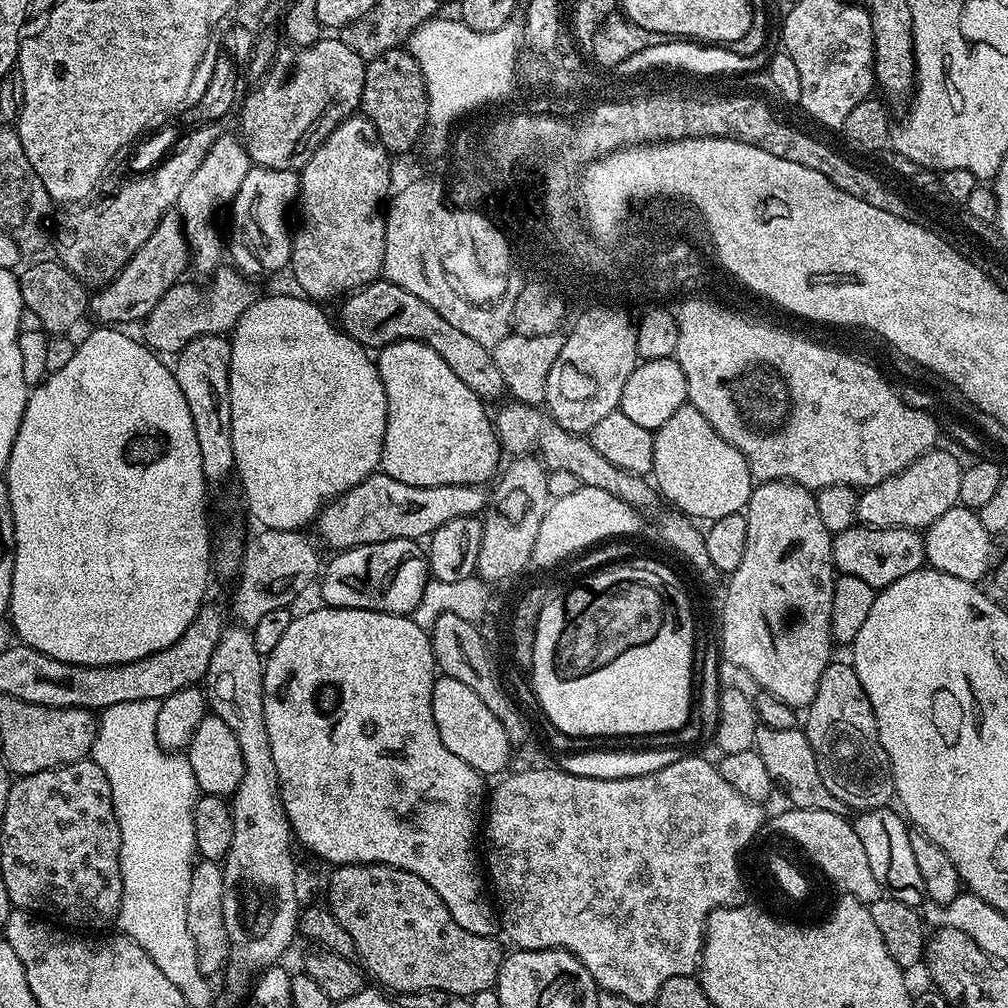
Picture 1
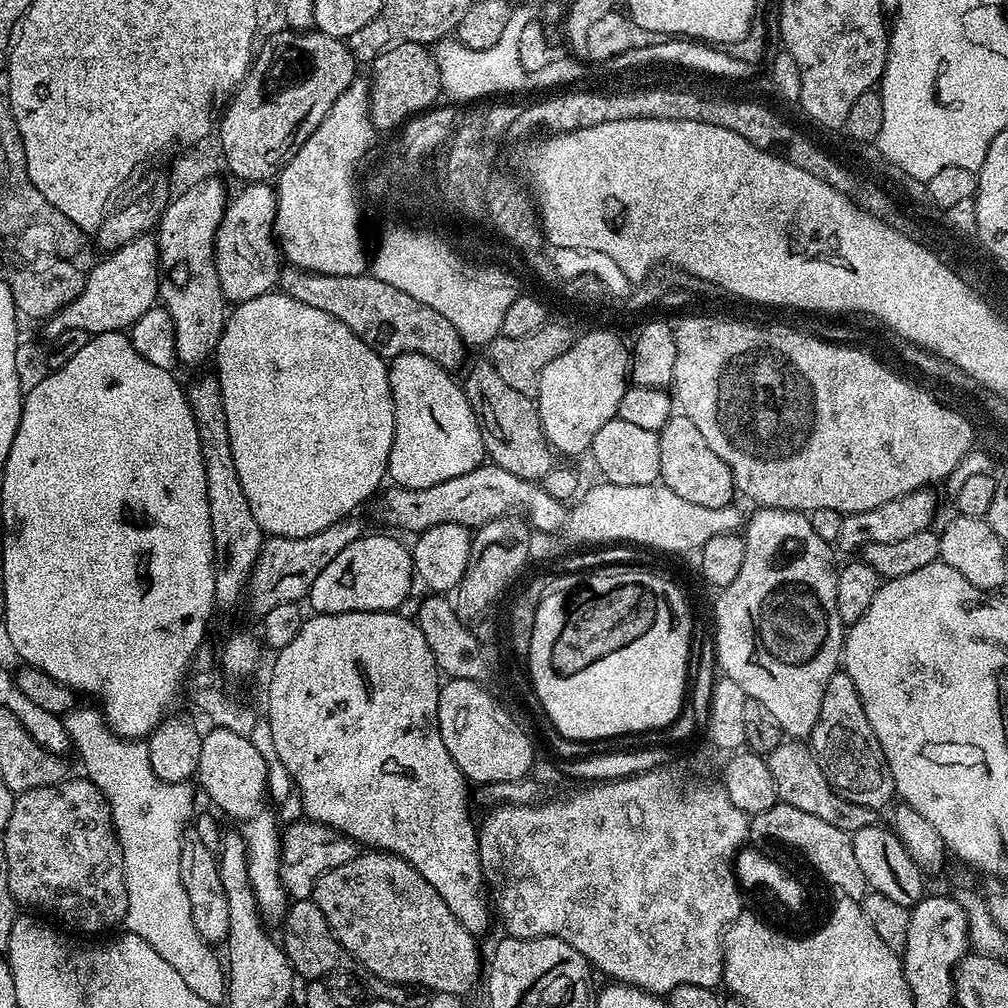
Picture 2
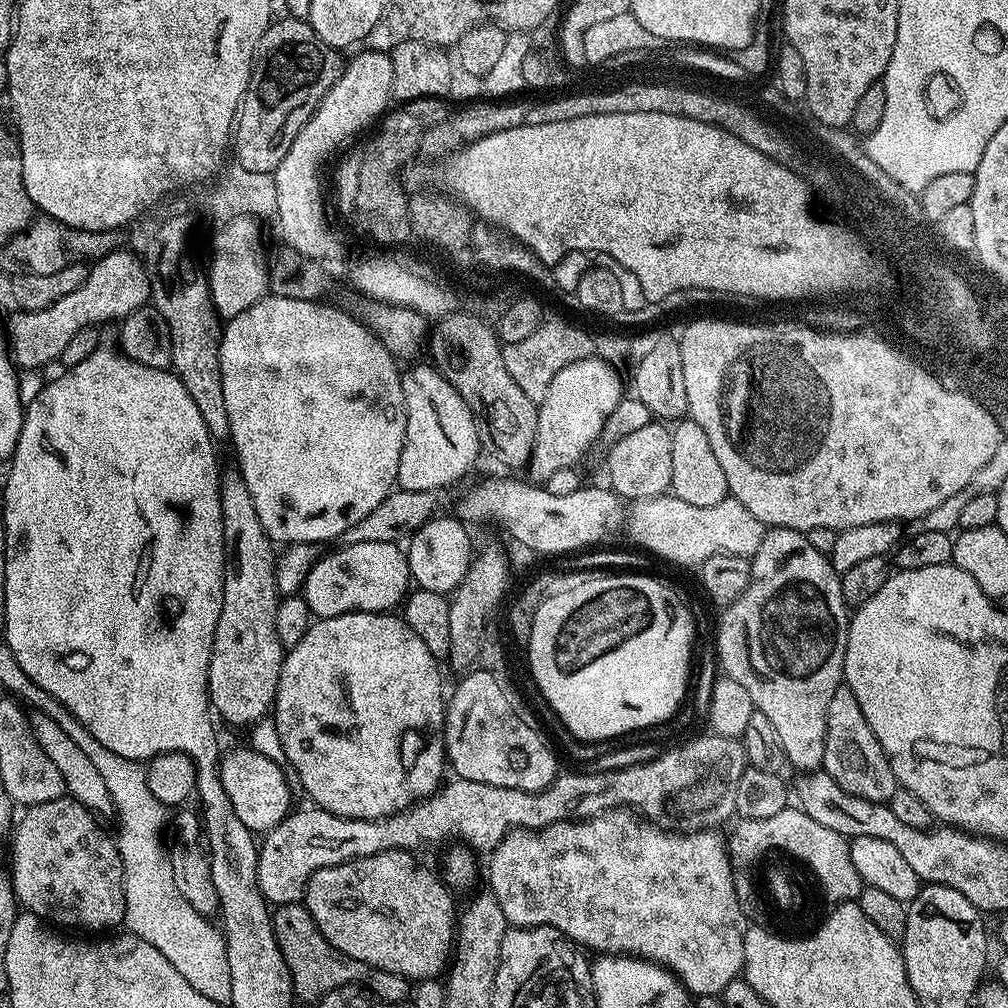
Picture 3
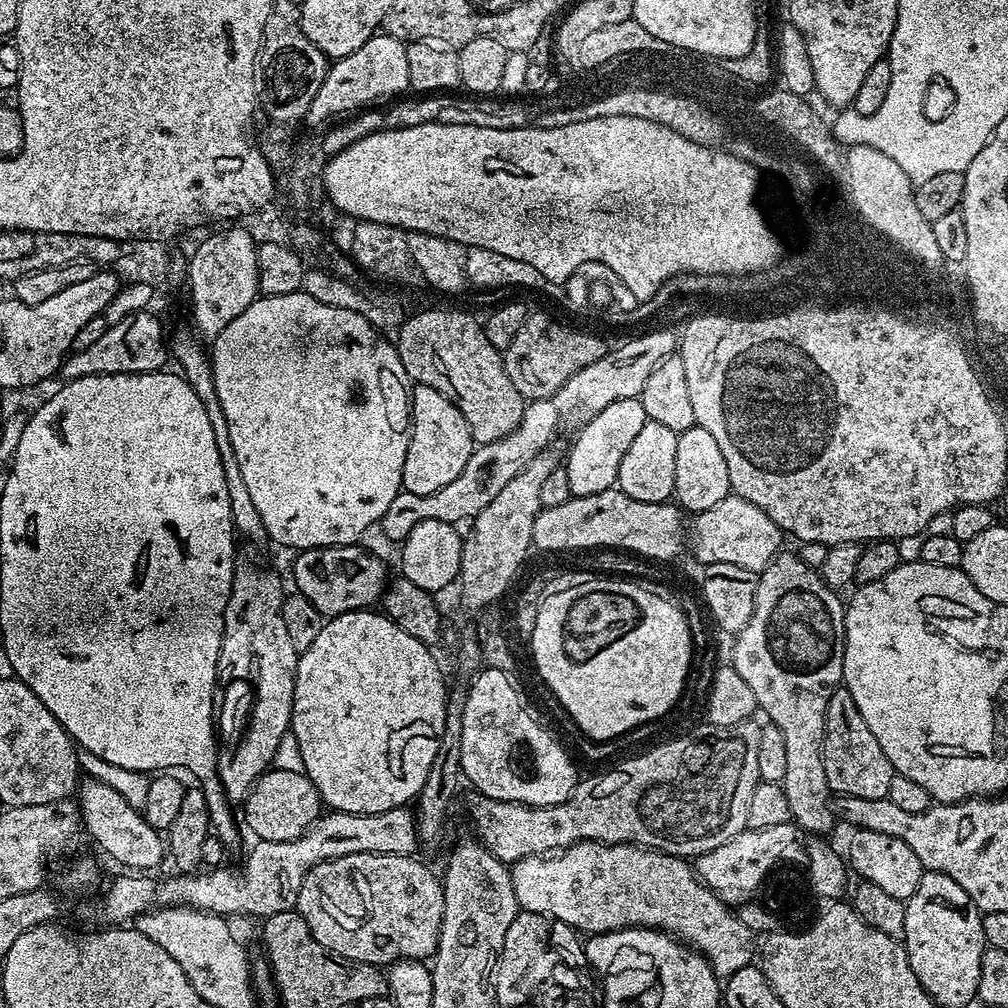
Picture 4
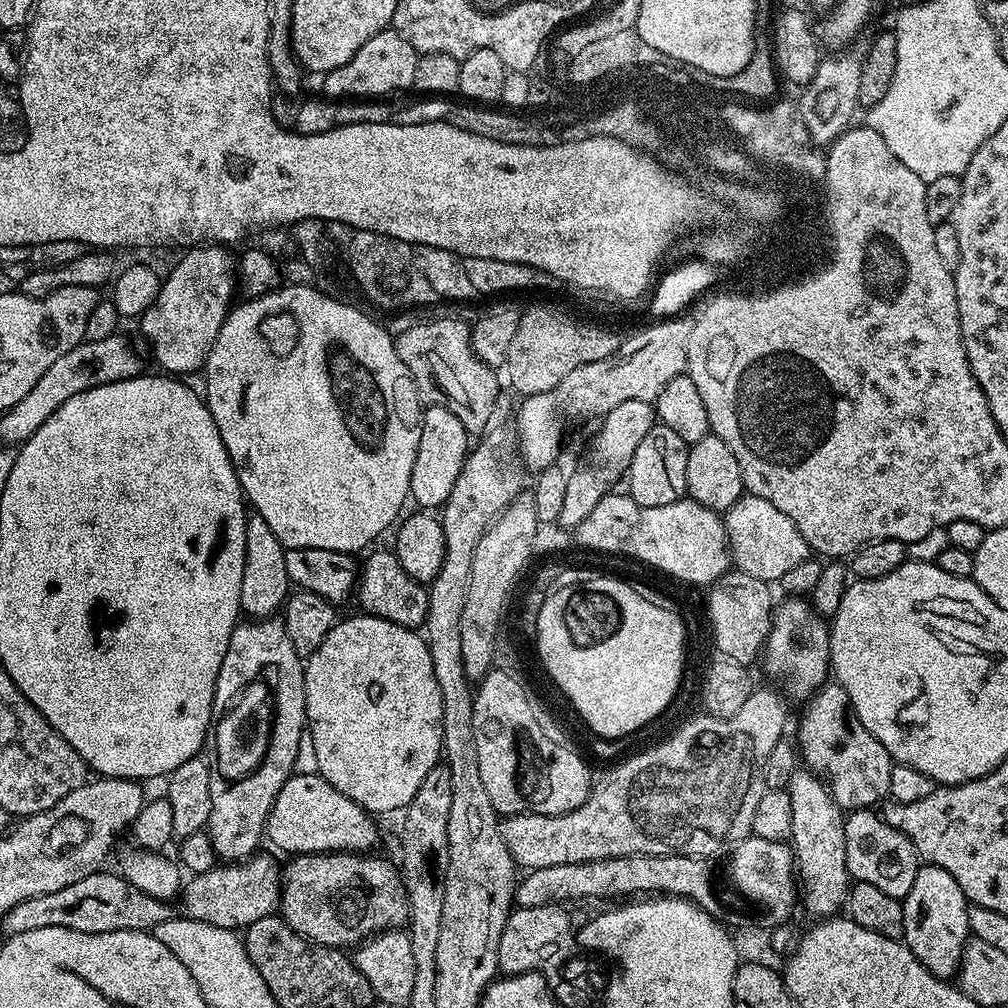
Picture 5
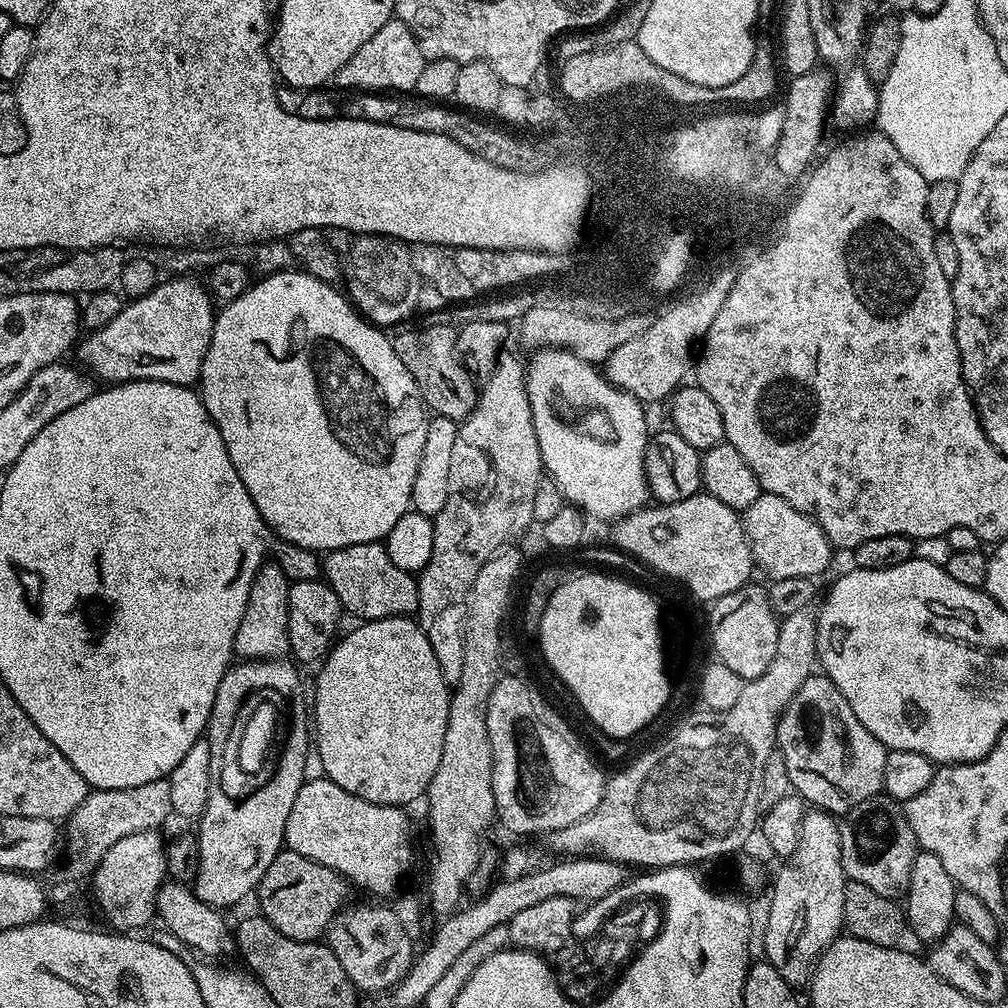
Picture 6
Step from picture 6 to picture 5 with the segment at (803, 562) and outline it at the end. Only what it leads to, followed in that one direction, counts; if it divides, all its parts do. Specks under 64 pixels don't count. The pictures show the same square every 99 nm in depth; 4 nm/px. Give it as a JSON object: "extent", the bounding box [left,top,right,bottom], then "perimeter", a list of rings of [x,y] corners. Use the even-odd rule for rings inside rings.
{"extent":[723,495,810,582],"perimeter":[[[743,495],[734,506],[723,513],[724,532],[728,535],[730,560],[739,571],[765,582],[778,582],[798,562],[809,559],[810,549],[806,538],[798,534],[798,526],[766,498]]]}

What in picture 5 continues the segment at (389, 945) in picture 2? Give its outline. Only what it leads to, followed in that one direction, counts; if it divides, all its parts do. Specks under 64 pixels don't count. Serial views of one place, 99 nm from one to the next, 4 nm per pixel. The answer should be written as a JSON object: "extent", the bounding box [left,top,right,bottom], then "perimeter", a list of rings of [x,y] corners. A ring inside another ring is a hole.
{"extent":[279,852,409,950],"perimeter":[[[317,852],[296,854],[282,868],[279,915],[299,936],[341,950],[359,946],[378,932],[400,930],[409,923],[408,892],[404,886],[401,869],[394,863],[375,860],[372,854],[350,852]]]}

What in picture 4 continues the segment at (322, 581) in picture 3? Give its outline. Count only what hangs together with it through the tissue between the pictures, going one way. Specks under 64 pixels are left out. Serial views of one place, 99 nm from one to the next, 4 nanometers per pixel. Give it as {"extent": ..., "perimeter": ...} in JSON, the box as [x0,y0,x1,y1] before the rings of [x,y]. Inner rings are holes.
{"extent":[295,547,388,618],"perimeter":[[[360,547],[306,548],[297,555],[295,591],[310,598],[325,618],[371,609],[384,595],[388,572],[374,553]]]}

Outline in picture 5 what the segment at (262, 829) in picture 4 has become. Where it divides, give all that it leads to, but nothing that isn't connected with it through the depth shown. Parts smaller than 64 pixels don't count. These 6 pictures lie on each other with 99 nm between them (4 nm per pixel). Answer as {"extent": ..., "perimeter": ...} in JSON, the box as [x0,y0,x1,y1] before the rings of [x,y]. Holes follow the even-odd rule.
{"extent":[266,774,376,854],"perimeter":[[[293,774],[278,792],[266,825],[267,843],[287,854],[317,852],[350,852],[368,854],[376,844],[376,824],[373,813],[358,806],[346,794],[334,790],[321,776]]]}

